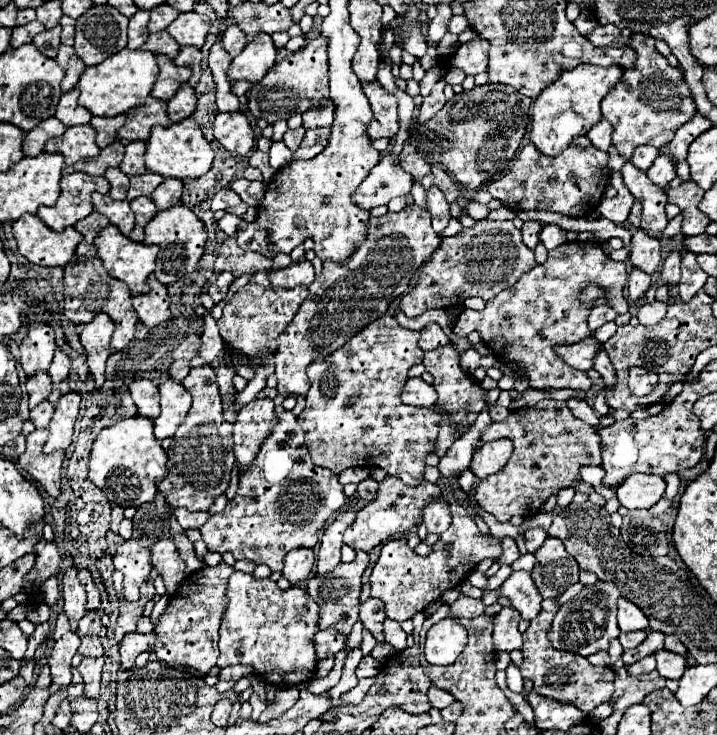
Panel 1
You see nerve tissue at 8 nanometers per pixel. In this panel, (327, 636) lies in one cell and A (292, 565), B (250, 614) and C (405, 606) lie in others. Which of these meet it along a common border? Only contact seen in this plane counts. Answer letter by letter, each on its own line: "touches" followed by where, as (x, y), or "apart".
A: apart
B: touches (314, 648)
C: apart

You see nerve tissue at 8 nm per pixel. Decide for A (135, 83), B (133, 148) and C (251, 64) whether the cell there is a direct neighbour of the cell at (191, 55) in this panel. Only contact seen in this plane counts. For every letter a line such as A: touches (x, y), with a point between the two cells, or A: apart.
A: apart
B: apart
C: apart

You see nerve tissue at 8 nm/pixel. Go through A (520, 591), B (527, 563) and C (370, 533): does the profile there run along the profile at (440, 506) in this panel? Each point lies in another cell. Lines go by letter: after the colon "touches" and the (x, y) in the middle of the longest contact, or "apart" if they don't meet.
A: apart
B: apart
C: touches (427, 504)

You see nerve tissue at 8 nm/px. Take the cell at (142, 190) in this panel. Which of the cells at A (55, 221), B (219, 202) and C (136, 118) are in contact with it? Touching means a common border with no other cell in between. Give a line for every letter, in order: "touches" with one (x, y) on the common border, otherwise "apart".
A: apart
B: apart
C: apart

